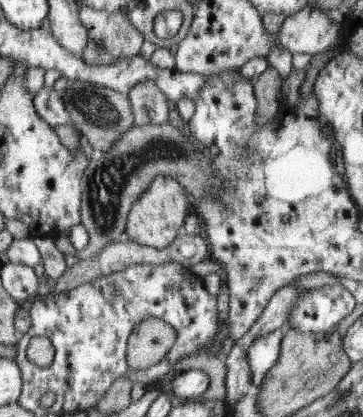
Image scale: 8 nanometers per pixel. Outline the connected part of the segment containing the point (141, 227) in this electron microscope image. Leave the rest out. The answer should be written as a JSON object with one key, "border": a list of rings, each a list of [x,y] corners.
{"border":[[[158,175],[154,177],[140,198],[132,204],[125,232],[130,241],[137,242],[142,246],[163,249],[176,238],[178,230],[184,224],[186,212],[188,212],[188,198],[186,198],[184,188],[178,184],[178,180],[172,176]]]}

